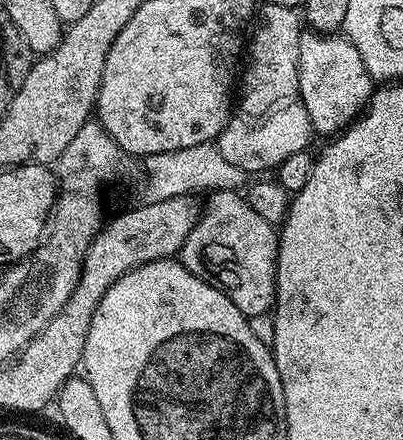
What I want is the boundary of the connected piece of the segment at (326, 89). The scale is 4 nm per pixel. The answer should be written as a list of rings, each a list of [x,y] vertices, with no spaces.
[[[310,29],[304,30],[299,38],[299,93],[298,102],[305,105],[309,113],[311,130],[316,136],[334,137],[340,130],[351,126],[367,107],[373,94],[373,80],[369,69],[365,69],[365,61],[361,61],[361,53],[351,44],[350,39],[339,33],[320,33]]]

